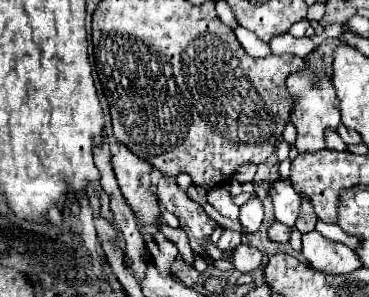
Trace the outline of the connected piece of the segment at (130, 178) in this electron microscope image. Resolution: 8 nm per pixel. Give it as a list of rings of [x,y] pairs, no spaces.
[[[119,143],[117,155],[111,157],[111,163],[117,175],[121,193],[131,205],[133,213],[145,223],[151,223],[151,225],[139,225],[139,231],[155,235],[157,231],[155,223],[159,219],[159,205],[157,205],[157,197],[151,185],[151,165],[141,161],[121,143]]]

